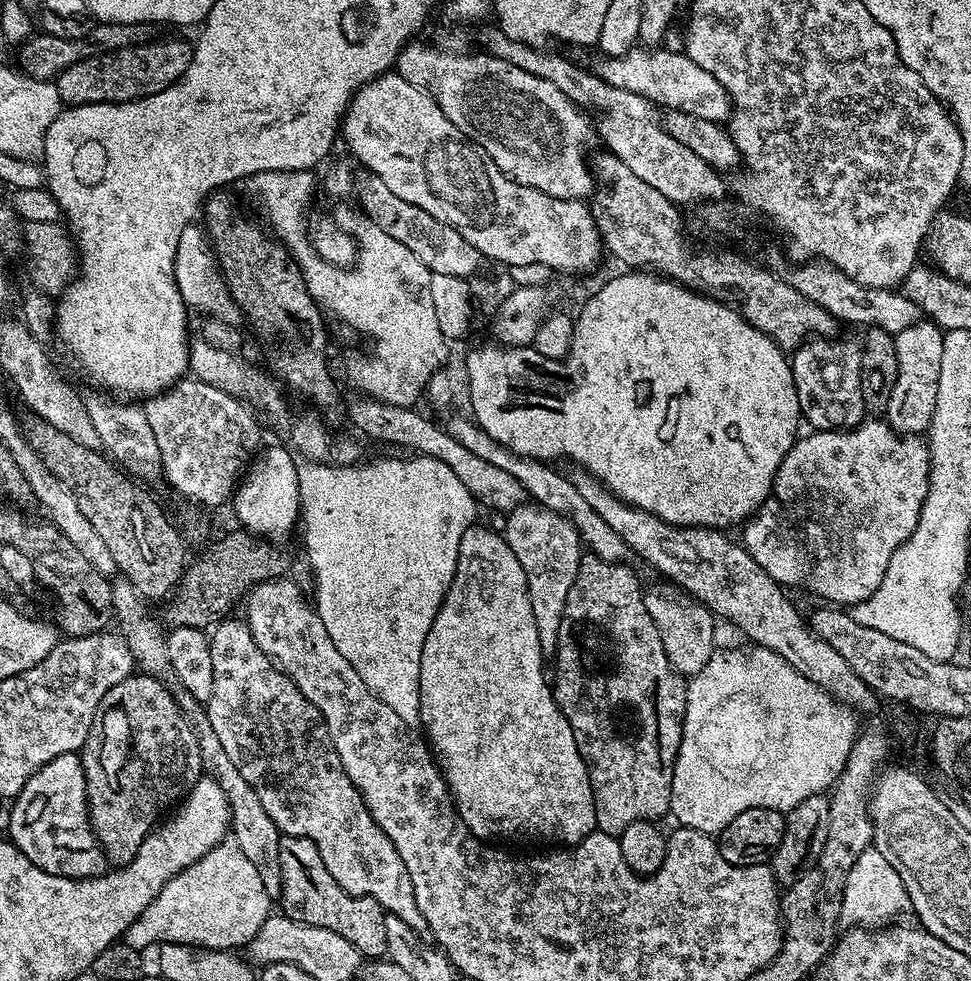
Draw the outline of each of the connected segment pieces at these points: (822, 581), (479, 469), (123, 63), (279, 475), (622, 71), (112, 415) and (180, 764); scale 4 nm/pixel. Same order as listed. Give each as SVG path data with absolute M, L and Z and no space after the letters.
M868 418L863 424L856 428L841 430L838 432L822 432L812 430L807 433L809 436L801 435L793 444L792 449L786 454L782 466L778 466L776 477L772 483L772 494L760 505L759 509L748 517L743 525L744 537L742 543L744 549L785 589L809 588L816 596L821 596L821 601L827 602L832 606L851 606L870 598L878 586L882 586L882 578L886 574L886 566L890 566L890 558L894 558L894 552L902 542L914 534L918 526L918 518L922 514L922 506L926 502L928 493L928 479L932 469L932 459L928 457L928 445L920 436L901 436L900 433L893 430L883 419Z
M374 399L362 402L364 403L361 406L352 406L348 410L349 420L362 433L372 438L379 438L382 442L406 448L408 452L430 456L440 462L445 462L446 466L450 467L450 470L461 479L466 490L469 490L477 503L481 505L486 504L506 514L525 503L525 490L514 476L472 454L465 446L454 440L445 427L441 425L439 427L424 415L416 412L417 409L386 404Z
M157 38L150 44L123 48L117 52L106 52L99 56L89 56L85 66L61 68L54 83L61 101L73 104L124 104L128 100L146 98L166 90L190 66L192 44L184 40L163 40Z
M283 445L263 447L252 456L232 496L234 512L245 531L263 539L282 540L299 521L297 459Z
M637 46L624 56L604 56L594 65L594 71L610 86L628 90L631 94L641 95L642 98L652 101L663 109L694 114L694 118L706 118L715 124L727 121L733 115L734 109L732 99L728 97L728 91L724 89L722 82L718 82L718 78L714 78L714 74L710 74L710 70L702 70L702 66L694 63L683 51L667 52L666 49L667 47L664 46L651 50Z
M100 390L92 391L96 392L84 396L84 405L86 414L90 414L90 422L94 422L94 430L100 439L99 447L131 477L141 481L152 480L156 475L159 477L162 471L158 444L154 438L154 430L150 430L150 422L146 422L143 407L131 408L128 405L131 403L121 402Z
M143 674L127 676L106 690L78 755L86 774L92 833L116 866L136 857L138 846L161 817L192 791L204 768L198 738L172 697L172 688Z

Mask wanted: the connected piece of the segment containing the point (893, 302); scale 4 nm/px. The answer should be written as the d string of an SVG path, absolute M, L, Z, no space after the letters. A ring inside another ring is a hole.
M814 258L785 275L785 280L800 294L805 294L816 305L822 306L841 323L858 324L861 328L880 328L895 336L921 319L920 308L914 305L903 293L889 288L864 287L842 274L832 264Z

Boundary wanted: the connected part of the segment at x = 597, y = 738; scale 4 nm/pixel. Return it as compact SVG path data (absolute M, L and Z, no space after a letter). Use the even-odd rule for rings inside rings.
M584 554L580 557L580 565L578 566L578 574L574 578L574 586L570 586L570 594L566 594L566 610L564 611L564 617L562 618L562 626L558 630L558 642L556 643L556 655L554 657L554 663L550 668L550 683L552 685L552 697L555 698L556 704L560 707L560 713L566 718L566 722L570 722L570 730L574 730L574 742L578 746L578 750L582 754L584 759L584 765L588 768L588 777L592 783L592 797L594 798L594 806L596 807L596 827L601 832L610 834L611 836L619 837L622 830L626 830L626 826L630 826L630 822L642 822L643 820L651 820L653 822L659 821L659 816L668 816L671 806L671 782L674 778L676 756L679 754L679 746L682 742L683 736L683 722L684 715L686 714L687 704L687 690L688 686L685 677L681 676L679 672L675 672L670 666L670 662L666 658L666 650L662 650L662 638L658 638L658 628L654 626L654 618L650 618L650 614L646 614L646 602L644 601L645 589L640 588L640 580L634 573L628 569L627 563L621 562L618 564L611 564L606 562L602 558L598 558L593 554Z

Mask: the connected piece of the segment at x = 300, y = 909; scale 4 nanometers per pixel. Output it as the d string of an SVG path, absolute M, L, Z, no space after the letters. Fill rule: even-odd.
M281 835L280 845L278 846L278 862L282 866L282 886L278 903L281 904L283 915L291 920L297 920L310 926L322 926L322 930L334 930L334 934L342 934L350 946L354 946L360 951L361 957L380 958L387 953L386 946L386 913L382 905L374 902L374 898L369 896L352 896L326 870L326 862L322 862L322 854L318 854L318 846L306 838L297 836Z

